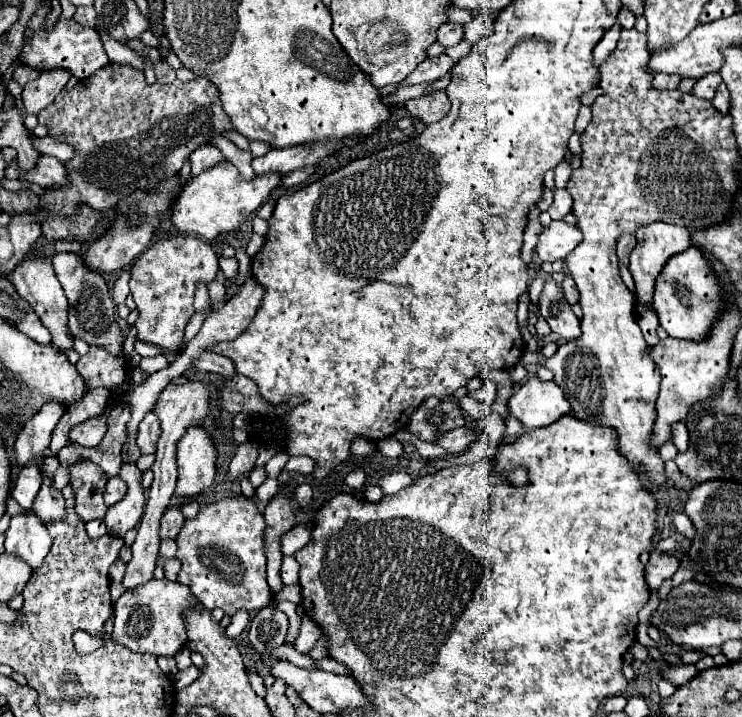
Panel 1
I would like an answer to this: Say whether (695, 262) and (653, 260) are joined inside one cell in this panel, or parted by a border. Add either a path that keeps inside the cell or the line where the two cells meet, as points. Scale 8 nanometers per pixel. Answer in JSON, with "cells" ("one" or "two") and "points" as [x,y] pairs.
{"cells":"two","points":[[652,306],[656,276],[659,275],[664,264],[673,255],[685,251],[692,244]]}

